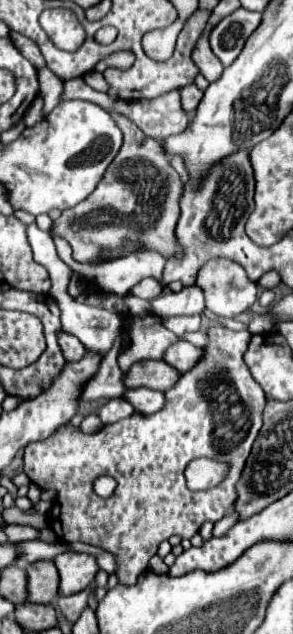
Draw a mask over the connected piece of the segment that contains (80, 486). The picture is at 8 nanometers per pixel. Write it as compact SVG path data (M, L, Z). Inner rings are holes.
M213 326L209 328L207 336L209 342L203 348L203 360L199 360L199 364L195 364L195 368L189 372L183 372L179 376L179 384L165 392L165 406L159 412L149 416L133 414L125 420L103 426L97 434L91 436L77 432L73 426L63 426L51 438L27 444L25 448L25 474L39 486L57 490L57 498L49 514L49 526L57 538L65 542L99 546L105 552L113 554L117 558L115 576L119 578L119 584L123 582L125 586L133 586L139 578L139 572L143 572L151 556L157 554L157 546L169 536L177 534L191 538L205 520L217 522L227 512L231 512L231 504L235 502L235 482L239 480L251 446L261 430L265 394L243 362L251 334L247 330L233 332L225 326ZM203 456L227 462L229 470L223 478L223 484L195 492L187 488L183 472L191 460ZM101 474L113 476L117 480L117 488L109 498L99 498L93 494L93 480Z

